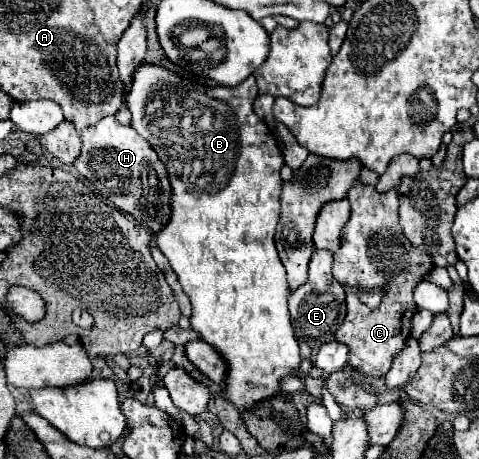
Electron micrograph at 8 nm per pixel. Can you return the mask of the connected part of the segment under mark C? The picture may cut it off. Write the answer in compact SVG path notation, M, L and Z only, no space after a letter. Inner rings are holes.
M354 183L348 191L352 215L340 237L340 251L334 255L332 277L344 285L346 293L346 319L336 333L336 341L344 343L348 351L348 365L364 375L386 375L392 367L392 359L404 349L410 337L412 317L416 303L412 289L432 271L432 259L412 245L398 223L398 193L378 193L372 185ZM384 287L386 293L380 307L370 309L358 299L358 289Z

